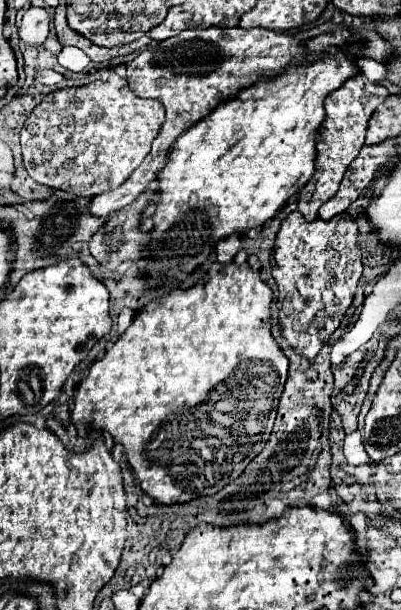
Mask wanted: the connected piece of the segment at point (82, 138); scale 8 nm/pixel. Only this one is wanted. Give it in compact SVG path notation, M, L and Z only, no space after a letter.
M112 75L106 83L60 89L46 95L22 127L24 167L34 181L50 189L94 197L120 187L130 177L150 153L162 121L162 103L134 95L120 75Z

